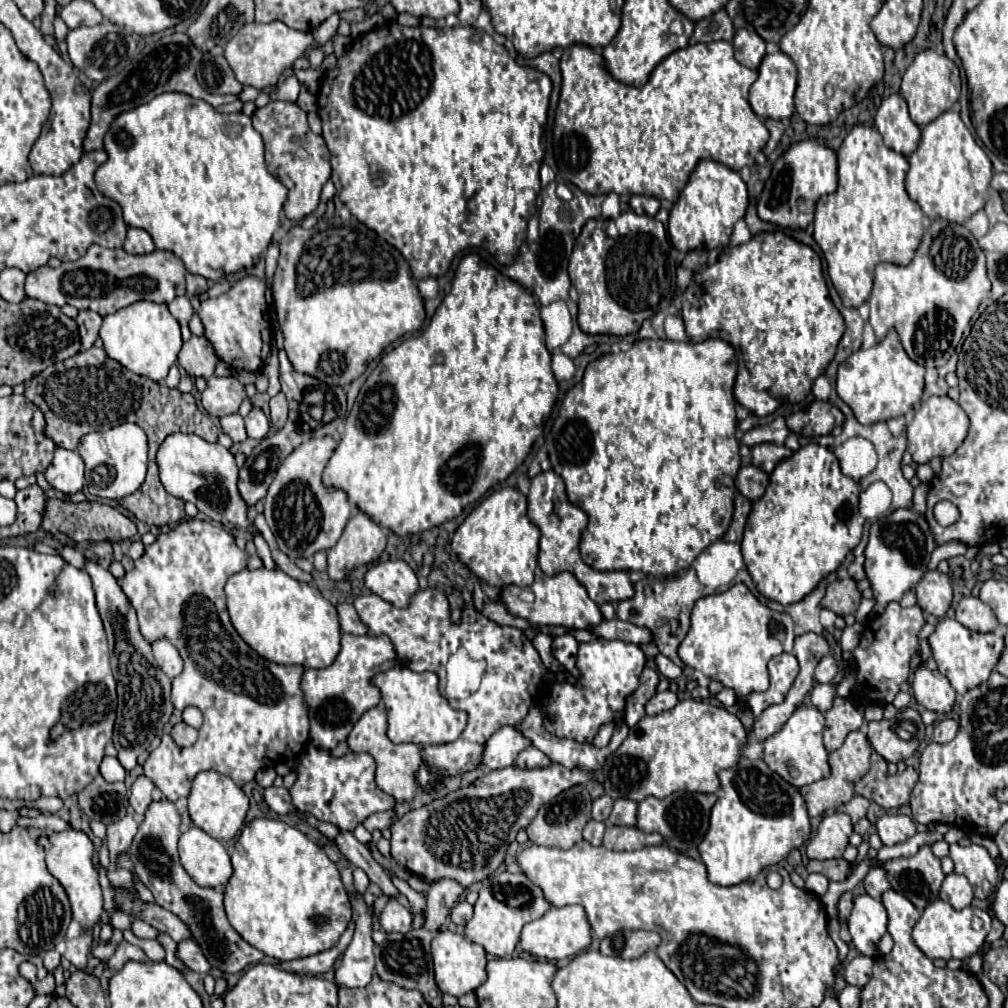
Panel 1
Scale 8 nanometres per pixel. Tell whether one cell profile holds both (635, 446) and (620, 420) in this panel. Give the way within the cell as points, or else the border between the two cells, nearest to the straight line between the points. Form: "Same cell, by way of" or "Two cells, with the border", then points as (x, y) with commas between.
Same cell, by way of (634, 447)

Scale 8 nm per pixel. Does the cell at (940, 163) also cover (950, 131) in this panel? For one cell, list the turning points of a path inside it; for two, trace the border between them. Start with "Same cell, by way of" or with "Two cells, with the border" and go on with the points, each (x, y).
Same cell, by way of (942, 158)

